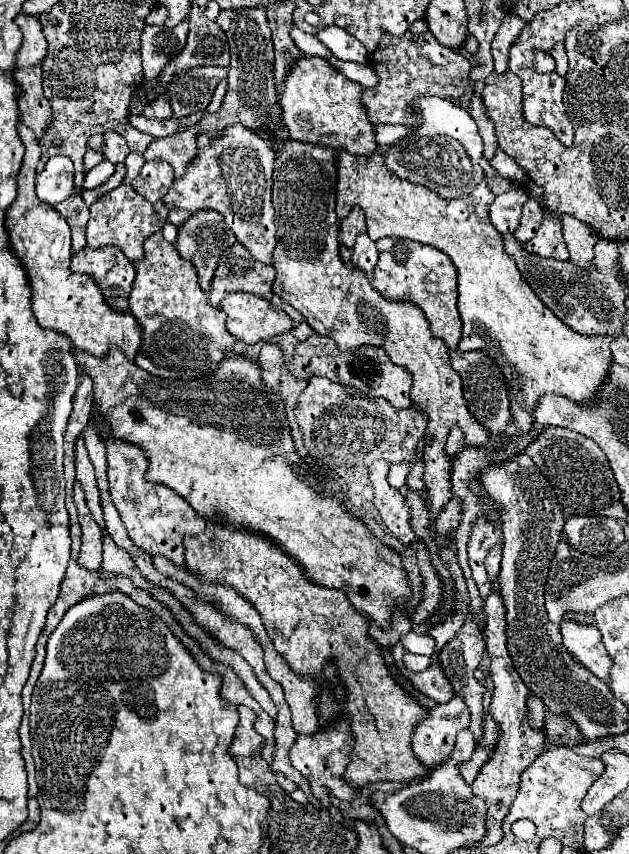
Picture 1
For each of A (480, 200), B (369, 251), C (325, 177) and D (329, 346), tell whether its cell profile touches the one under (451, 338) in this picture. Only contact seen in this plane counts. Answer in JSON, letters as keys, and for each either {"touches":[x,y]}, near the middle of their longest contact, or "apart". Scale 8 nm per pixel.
{"A":{"touches":[452,265]},"B":{"touches":[377,259]},"C":{"touches":[413,304]},"D":"apart"}

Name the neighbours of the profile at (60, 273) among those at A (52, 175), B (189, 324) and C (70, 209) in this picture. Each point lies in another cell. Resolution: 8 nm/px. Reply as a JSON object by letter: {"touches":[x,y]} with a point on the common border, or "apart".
{"A":{"touches":[37,195]},"B":{"touches":[141,333]},"C":{"touches":[67,224]}}

